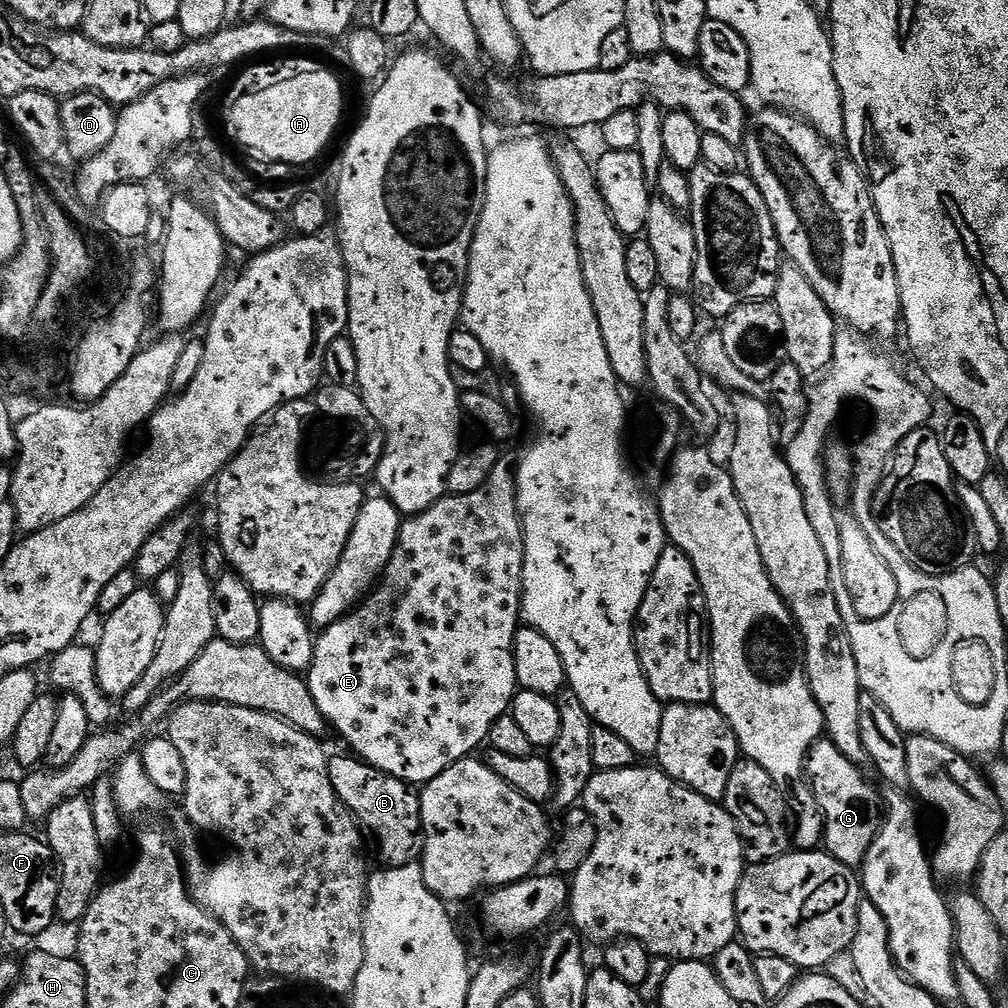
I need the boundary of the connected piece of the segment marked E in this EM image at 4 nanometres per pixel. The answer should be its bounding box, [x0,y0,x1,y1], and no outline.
[306,458,524,786]

